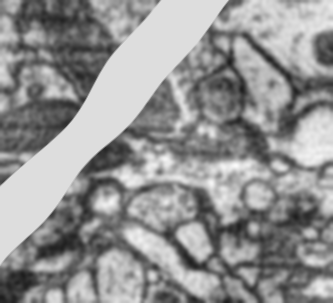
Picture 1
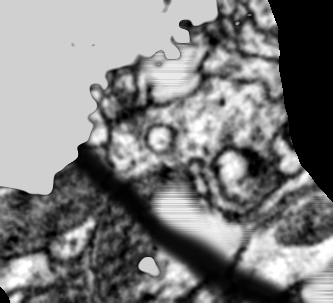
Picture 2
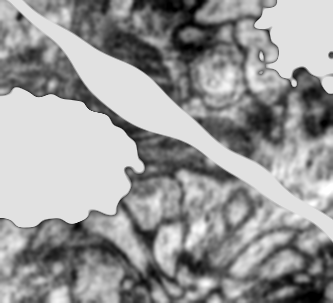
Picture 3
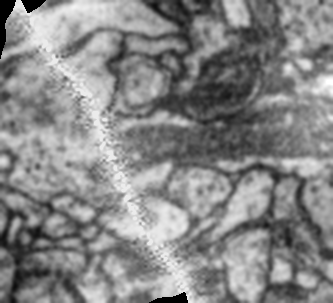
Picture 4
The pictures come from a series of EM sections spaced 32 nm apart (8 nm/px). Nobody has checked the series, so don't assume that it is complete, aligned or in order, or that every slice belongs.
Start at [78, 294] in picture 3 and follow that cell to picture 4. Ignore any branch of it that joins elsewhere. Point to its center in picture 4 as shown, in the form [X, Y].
[246, 258]

